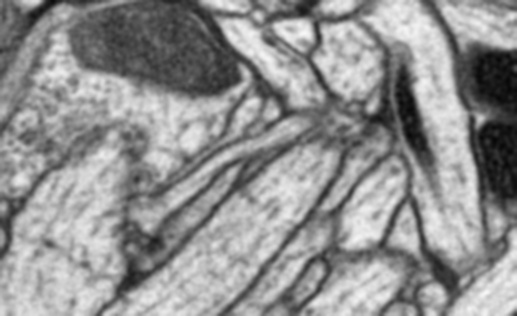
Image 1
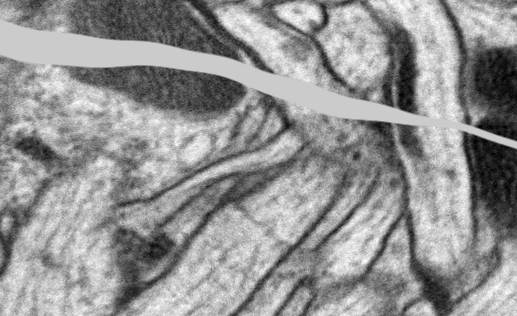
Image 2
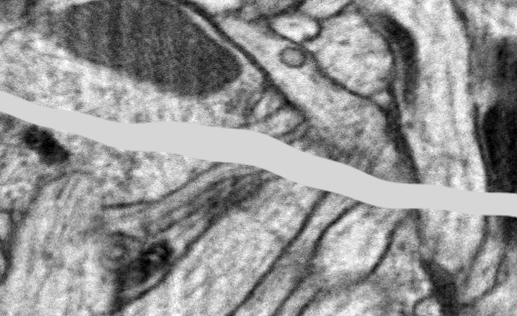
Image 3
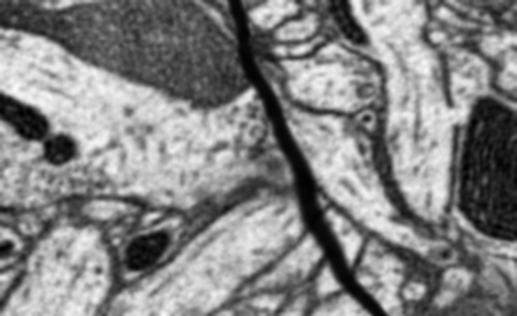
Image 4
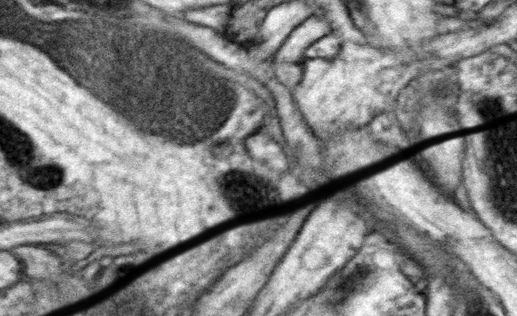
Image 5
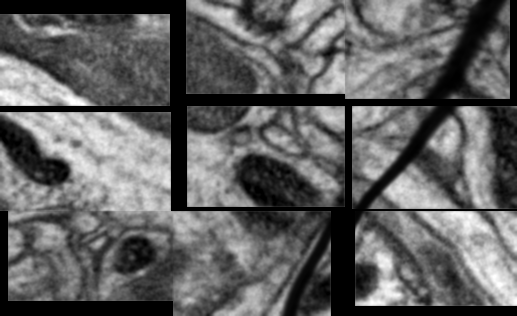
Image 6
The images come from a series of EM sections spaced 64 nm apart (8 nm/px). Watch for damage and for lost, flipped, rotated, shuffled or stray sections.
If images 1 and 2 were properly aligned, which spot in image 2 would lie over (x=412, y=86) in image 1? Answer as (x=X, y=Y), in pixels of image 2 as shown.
(x=413, y=79)

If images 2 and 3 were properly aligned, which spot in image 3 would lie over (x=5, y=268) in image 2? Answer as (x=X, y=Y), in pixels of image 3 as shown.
(x=6, y=270)

